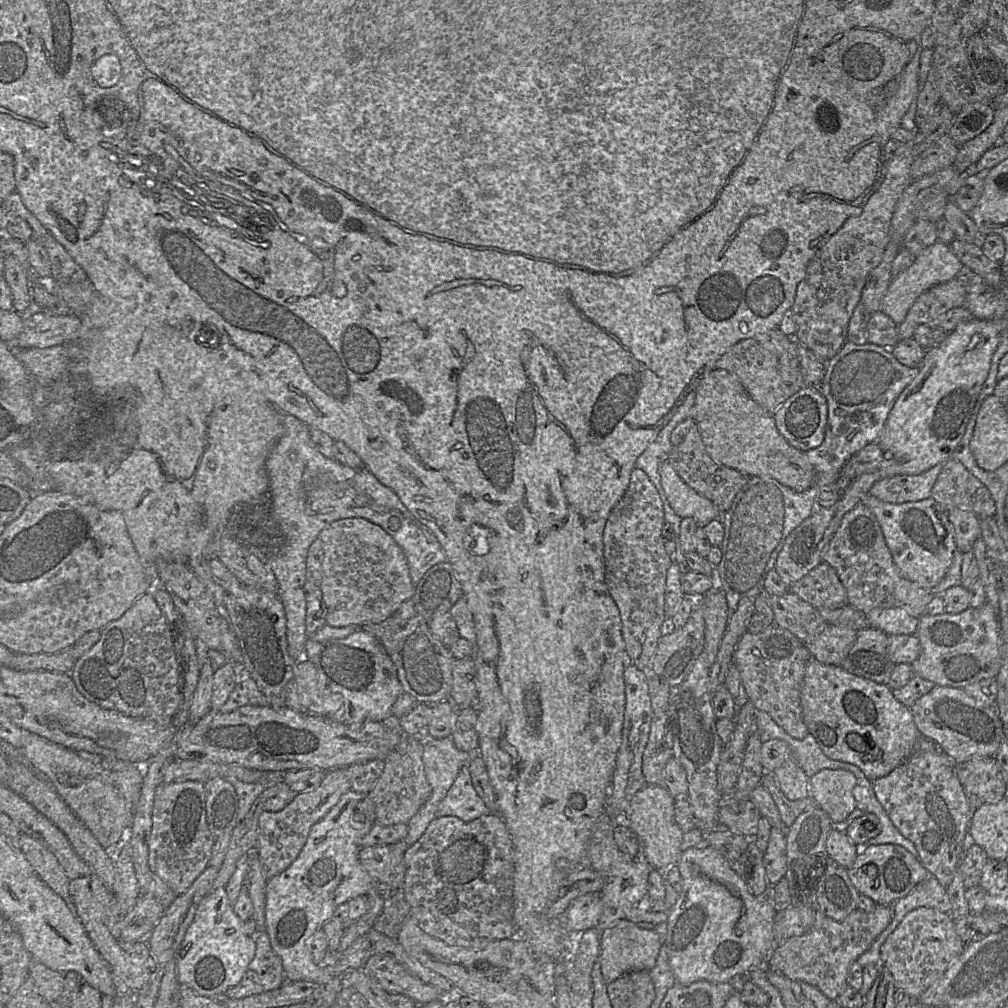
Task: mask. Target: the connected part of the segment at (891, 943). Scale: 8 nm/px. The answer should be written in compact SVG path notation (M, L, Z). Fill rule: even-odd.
M919 907L909 912L896 929L888 936L880 949L880 966L889 971L893 977L896 990L903 990L916 1000L932 984L945 974L951 964L964 951L966 943L957 935L954 919L936 909Z

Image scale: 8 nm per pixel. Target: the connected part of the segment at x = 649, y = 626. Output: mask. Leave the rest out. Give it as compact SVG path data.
M634 467L628 487L611 510L603 531L605 583L621 619L625 649L635 665L649 671L665 626L665 583L671 564L661 536L665 523L661 498L647 474Z

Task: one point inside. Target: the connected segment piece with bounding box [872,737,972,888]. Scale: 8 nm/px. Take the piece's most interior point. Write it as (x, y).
(924, 799)

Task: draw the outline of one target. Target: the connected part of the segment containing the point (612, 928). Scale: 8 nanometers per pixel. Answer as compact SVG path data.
M617 920L599 933L599 946L598 962L607 985L627 972L650 971L656 963L661 943L655 930L639 928L628 920Z

